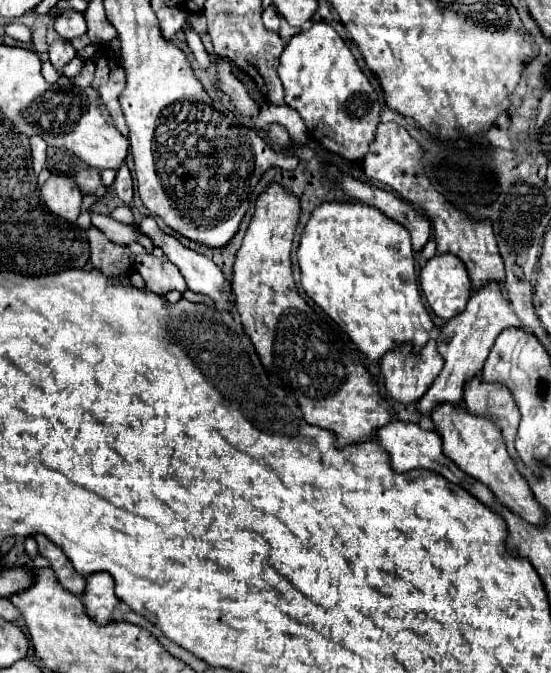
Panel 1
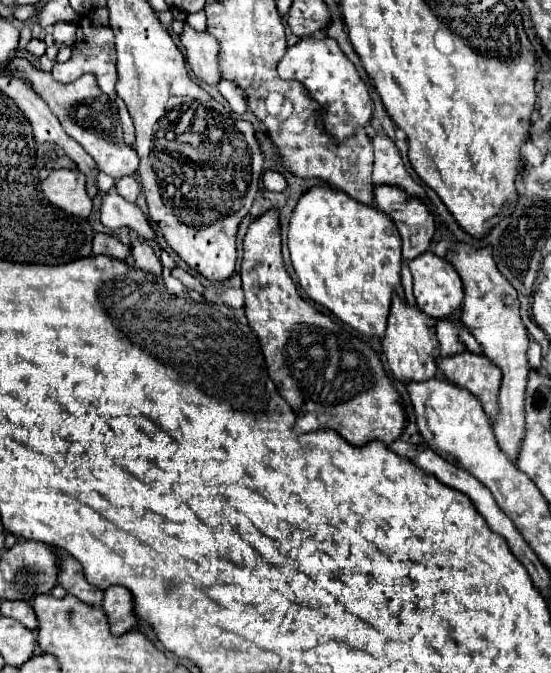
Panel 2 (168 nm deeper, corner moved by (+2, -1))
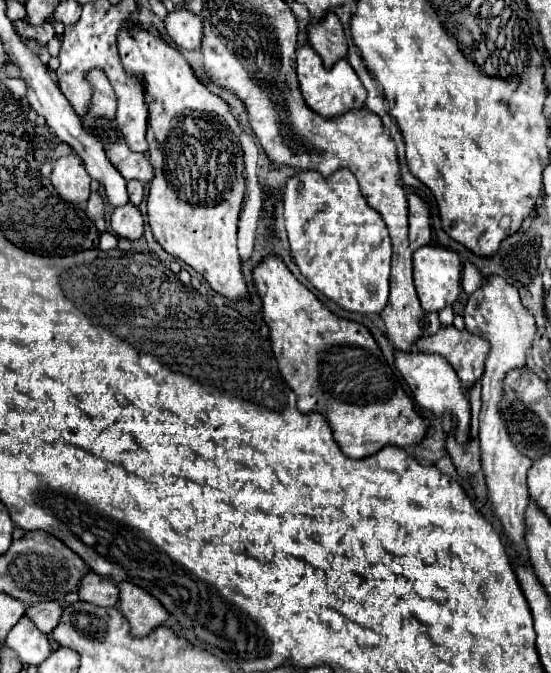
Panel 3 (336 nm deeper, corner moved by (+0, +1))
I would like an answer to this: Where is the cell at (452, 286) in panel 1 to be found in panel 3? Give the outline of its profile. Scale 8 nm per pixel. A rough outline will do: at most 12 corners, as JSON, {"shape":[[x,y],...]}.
{"shape":[[432,244],[414,252],[414,286],[424,310],[460,294],[462,262]]}

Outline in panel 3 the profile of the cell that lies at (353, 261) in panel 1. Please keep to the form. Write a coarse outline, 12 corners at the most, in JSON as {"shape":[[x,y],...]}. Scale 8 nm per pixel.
{"shape":[[356,176],[282,190],[292,256],[344,310],[380,314],[392,246]]}

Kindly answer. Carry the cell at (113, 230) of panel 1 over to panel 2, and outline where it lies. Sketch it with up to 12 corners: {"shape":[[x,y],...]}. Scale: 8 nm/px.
{"shape":[[52,170],[42,192],[66,214],[88,218],[78,170]]}

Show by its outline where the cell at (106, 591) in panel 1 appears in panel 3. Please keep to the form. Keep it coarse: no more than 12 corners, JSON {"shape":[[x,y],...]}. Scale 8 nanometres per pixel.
{"shape":[[120,582],[120,612],[136,636],[168,620],[136,584]]}

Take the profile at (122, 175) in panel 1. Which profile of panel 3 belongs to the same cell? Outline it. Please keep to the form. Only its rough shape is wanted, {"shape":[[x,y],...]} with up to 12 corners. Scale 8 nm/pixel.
{"shape":[[138,180],[128,182],[128,196],[134,206],[144,198],[144,184]]}

